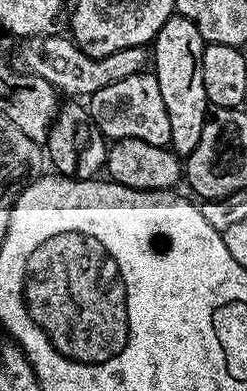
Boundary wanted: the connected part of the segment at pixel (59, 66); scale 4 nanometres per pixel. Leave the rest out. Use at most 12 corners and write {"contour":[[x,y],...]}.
{"contour":[[72,37],[20,43],[28,73],[69,100],[142,73],[146,47],[93,58]]}

